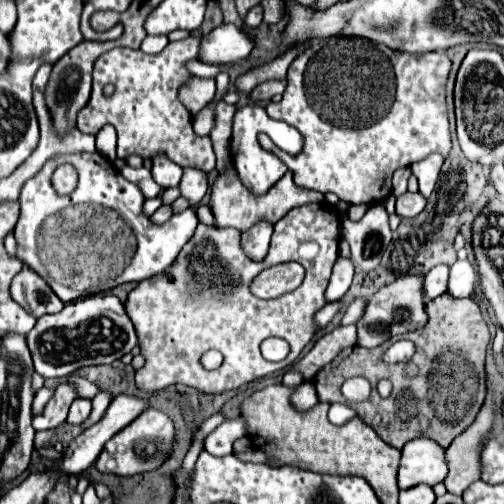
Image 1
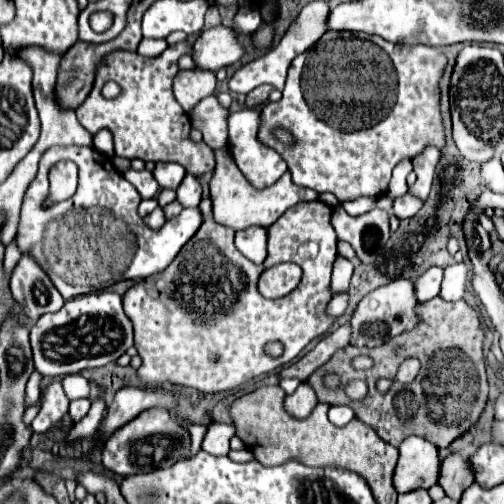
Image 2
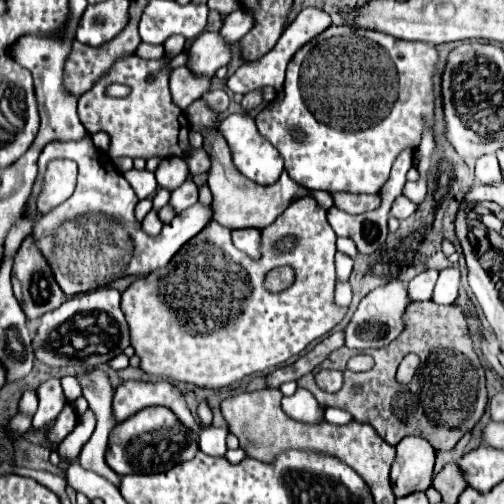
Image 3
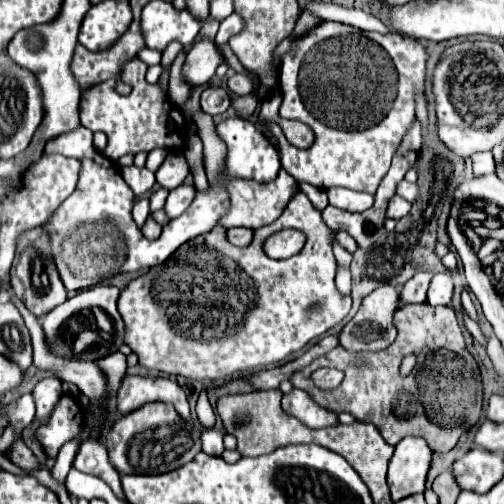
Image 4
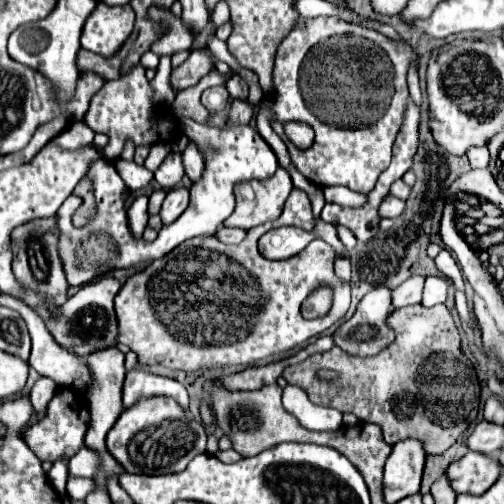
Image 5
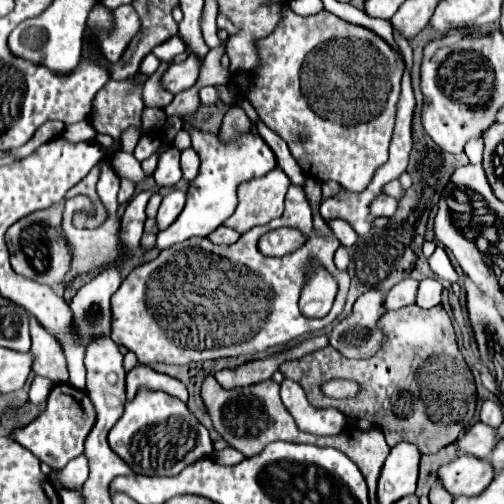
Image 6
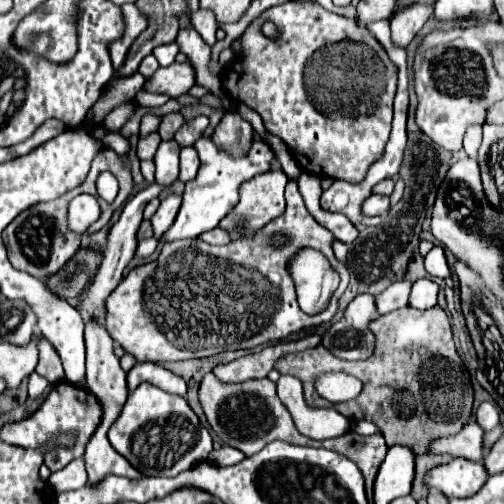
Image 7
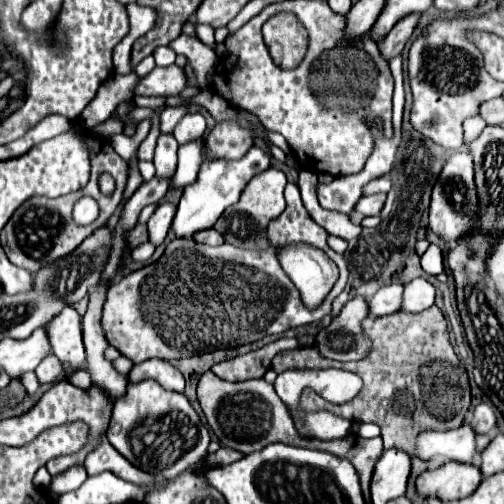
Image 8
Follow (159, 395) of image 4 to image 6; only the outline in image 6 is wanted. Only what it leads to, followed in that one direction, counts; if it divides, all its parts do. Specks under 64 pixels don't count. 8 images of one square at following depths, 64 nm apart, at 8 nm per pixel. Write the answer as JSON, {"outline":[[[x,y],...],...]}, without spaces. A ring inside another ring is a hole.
{"outline":[[[136,366],[128,372],[128,376],[126,376],[126,400],[130,402],[140,388],[162,390],[174,398],[180,398],[182,402],[188,402],[188,390],[180,380],[170,378],[166,374],[158,374],[148,366]]]}

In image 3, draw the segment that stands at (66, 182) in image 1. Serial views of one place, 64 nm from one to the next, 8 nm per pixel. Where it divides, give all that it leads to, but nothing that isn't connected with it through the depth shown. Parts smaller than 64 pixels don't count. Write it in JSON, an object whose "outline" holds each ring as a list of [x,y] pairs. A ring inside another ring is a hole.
{"outline":[[[55,159],[44,174],[44,190],[38,198],[38,212],[50,212],[72,196],[76,188],[76,164],[69,159]]]}

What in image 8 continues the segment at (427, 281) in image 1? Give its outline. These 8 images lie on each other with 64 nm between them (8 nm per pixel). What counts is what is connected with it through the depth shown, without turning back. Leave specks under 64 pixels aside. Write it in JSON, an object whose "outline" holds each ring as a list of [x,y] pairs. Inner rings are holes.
{"outline":[[[390,284],[380,288],[380,292],[376,292],[368,304],[370,304],[370,314],[374,316],[386,316],[392,314],[396,310],[400,310],[400,300],[404,294],[404,284]]]}

